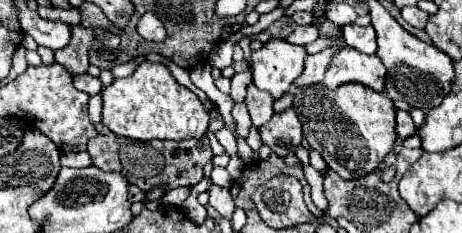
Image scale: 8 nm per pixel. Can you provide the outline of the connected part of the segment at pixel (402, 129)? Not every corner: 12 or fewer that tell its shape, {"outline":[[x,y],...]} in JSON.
{"outline":[[396,111],[396,131],[400,139],[416,133],[408,111]]}

